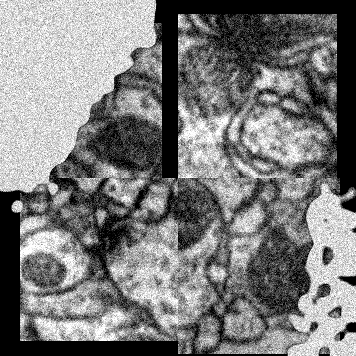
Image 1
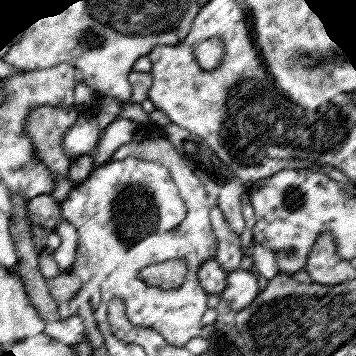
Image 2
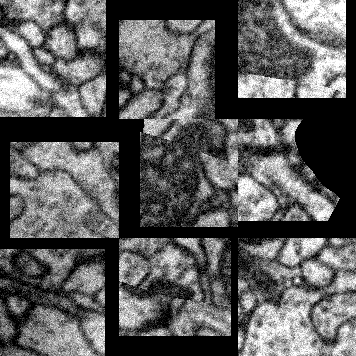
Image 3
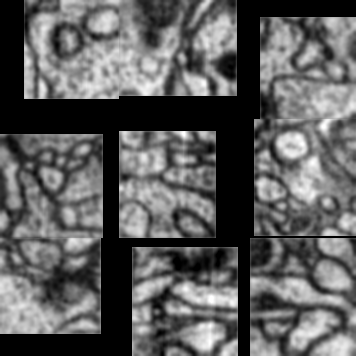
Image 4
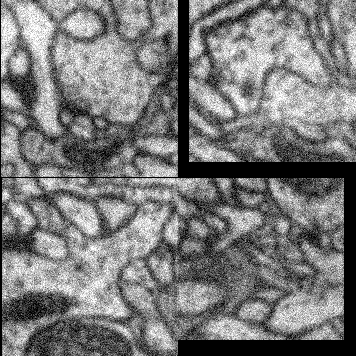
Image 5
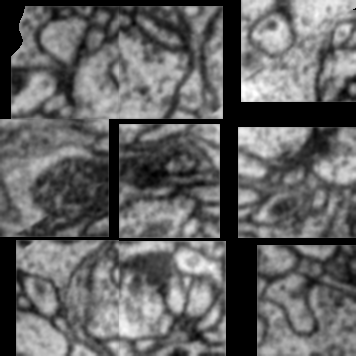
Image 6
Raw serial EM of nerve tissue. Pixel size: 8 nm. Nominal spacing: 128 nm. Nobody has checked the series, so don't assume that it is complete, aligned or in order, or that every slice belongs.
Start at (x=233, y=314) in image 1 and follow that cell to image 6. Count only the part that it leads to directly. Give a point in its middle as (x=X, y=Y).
(x=274, y=260)

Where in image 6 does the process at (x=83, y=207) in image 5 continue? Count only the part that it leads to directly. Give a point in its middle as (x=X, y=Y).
(x=289, y=290)

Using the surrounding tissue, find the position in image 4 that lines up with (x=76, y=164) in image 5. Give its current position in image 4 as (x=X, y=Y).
(x=76, y=196)

